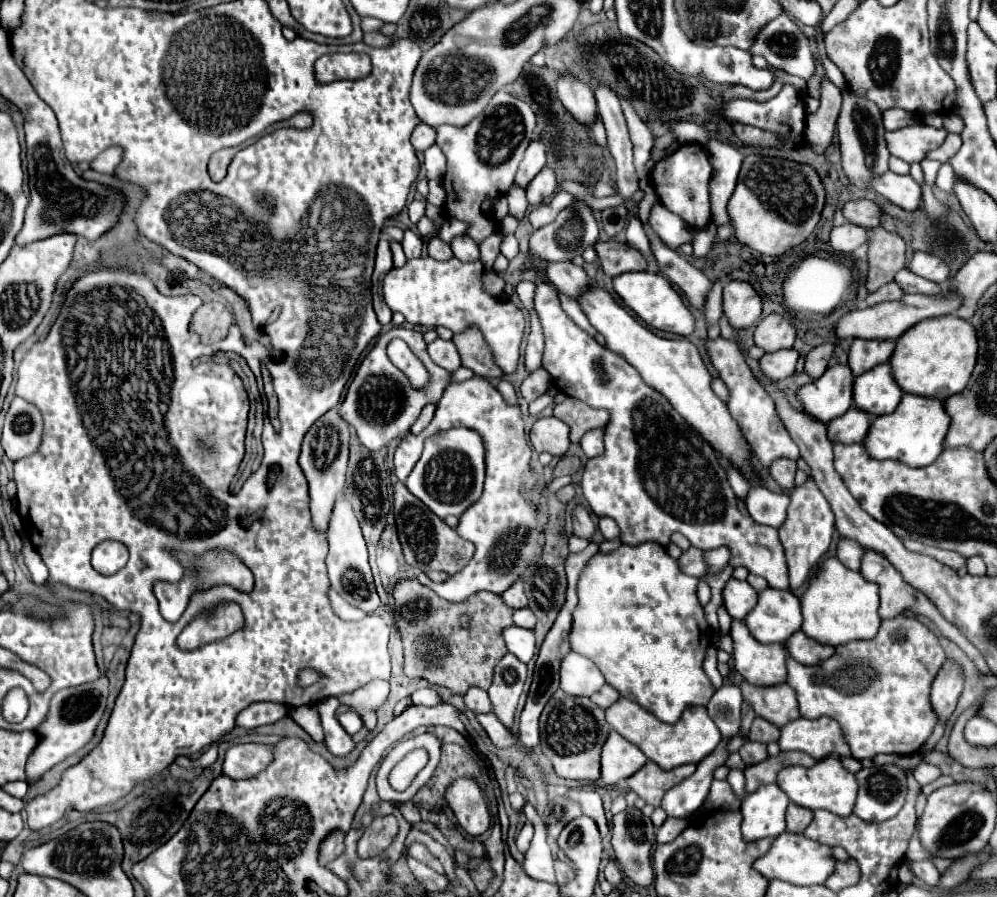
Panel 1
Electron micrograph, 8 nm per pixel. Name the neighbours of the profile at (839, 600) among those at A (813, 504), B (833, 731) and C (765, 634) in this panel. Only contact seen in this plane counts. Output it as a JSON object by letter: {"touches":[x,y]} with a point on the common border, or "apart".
{"A":{"touches":[815,568]},"B":"apart","C":{"touches":[801,614]}}

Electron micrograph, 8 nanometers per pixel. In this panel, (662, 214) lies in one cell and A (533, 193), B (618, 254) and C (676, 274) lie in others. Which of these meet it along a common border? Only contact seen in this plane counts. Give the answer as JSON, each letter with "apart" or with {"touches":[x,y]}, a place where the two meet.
{"A":"apart","B":"apart","C":{"touches":[659,236]}}

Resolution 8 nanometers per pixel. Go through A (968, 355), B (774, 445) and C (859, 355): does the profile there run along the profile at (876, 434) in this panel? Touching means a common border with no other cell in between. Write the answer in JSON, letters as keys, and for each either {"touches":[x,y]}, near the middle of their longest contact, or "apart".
{"A":{"touches":[925,396]},"B":"apart","C":"apart"}

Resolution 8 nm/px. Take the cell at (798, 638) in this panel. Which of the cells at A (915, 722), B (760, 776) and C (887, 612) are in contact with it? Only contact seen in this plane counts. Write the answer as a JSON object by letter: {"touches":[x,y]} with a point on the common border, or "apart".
{"A":{"touches":[811,664]},"B":"apart","C":"apart"}

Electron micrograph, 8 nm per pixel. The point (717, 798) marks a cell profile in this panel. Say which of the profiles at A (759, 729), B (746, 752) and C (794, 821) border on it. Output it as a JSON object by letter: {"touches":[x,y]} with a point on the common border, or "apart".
{"A":"apart","B":"apart","C":"apart"}

